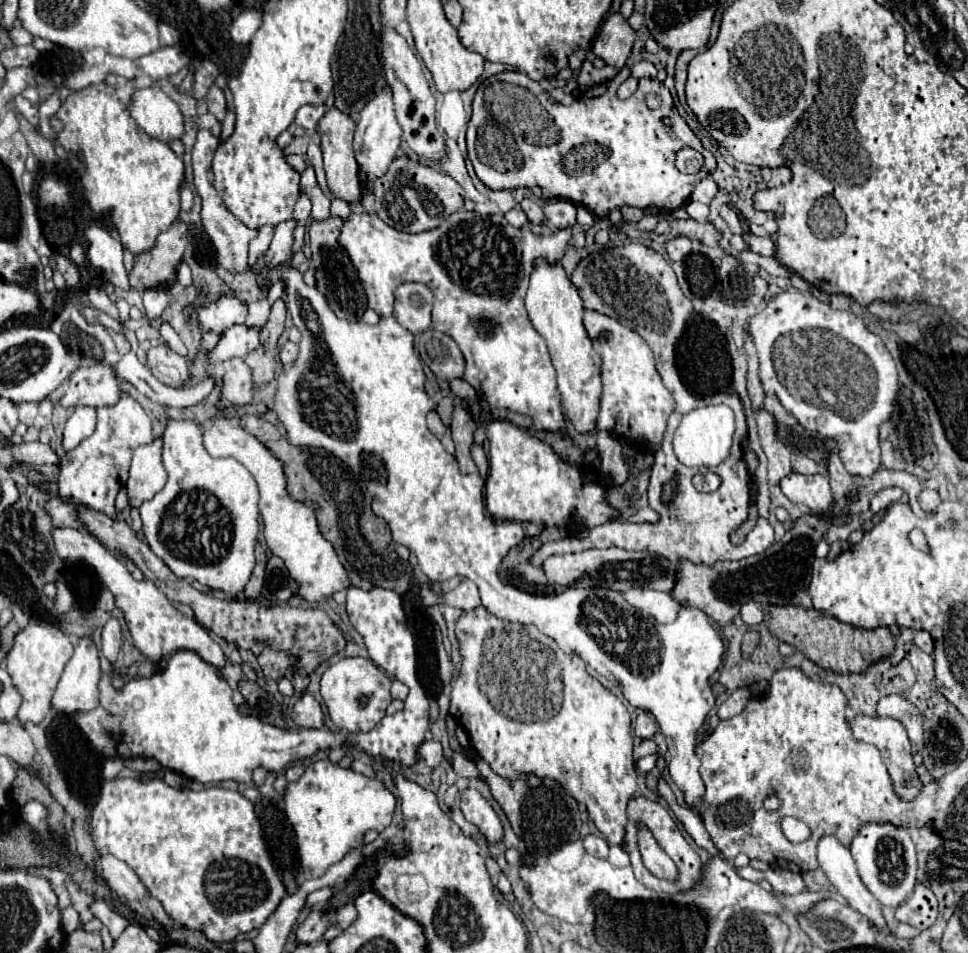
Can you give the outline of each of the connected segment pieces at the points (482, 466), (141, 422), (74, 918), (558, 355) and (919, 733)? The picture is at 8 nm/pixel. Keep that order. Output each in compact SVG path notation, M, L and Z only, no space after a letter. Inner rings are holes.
M473 446L473 448L471 448L471 454L473 454L473 462L475 462L477 468L479 468L479 474L485 478L485 476L487 476L487 470L489 470L489 462L487 462L487 456L485 456L483 448L481 448L481 446Z
M123 392L117 404L99 408L95 432L89 438L85 438L75 450L67 452L65 460L61 462L57 494L51 496L51 500L45 504L47 512L53 518L53 526L71 526L85 530L75 516L77 502L115 518L115 496L119 488L127 482L131 454L139 444L149 444L151 440L151 418L145 414L141 404L131 394ZM63 498L69 498L69 502L63 502Z
M71 906L65 908L65 910L61 912L61 928L63 928L63 932L69 934L69 932L73 932L77 926L79 926L79 914L77 914Z
M537 258L533 262L525 308L533 328L547 342L551 362L557 370L557 384L567 416L579 432L591 432L599 414L601 358L593 350L593 344L583 326L583 300L579 296L579 290L571 284L565 268L559 262L549 264L545 258Z
M889 694L877 702L877 714L879 716L891 716L907 728L907 734L913 744L913 752L919 752L923 748L923 718L909 700L901 698L899 694Z

